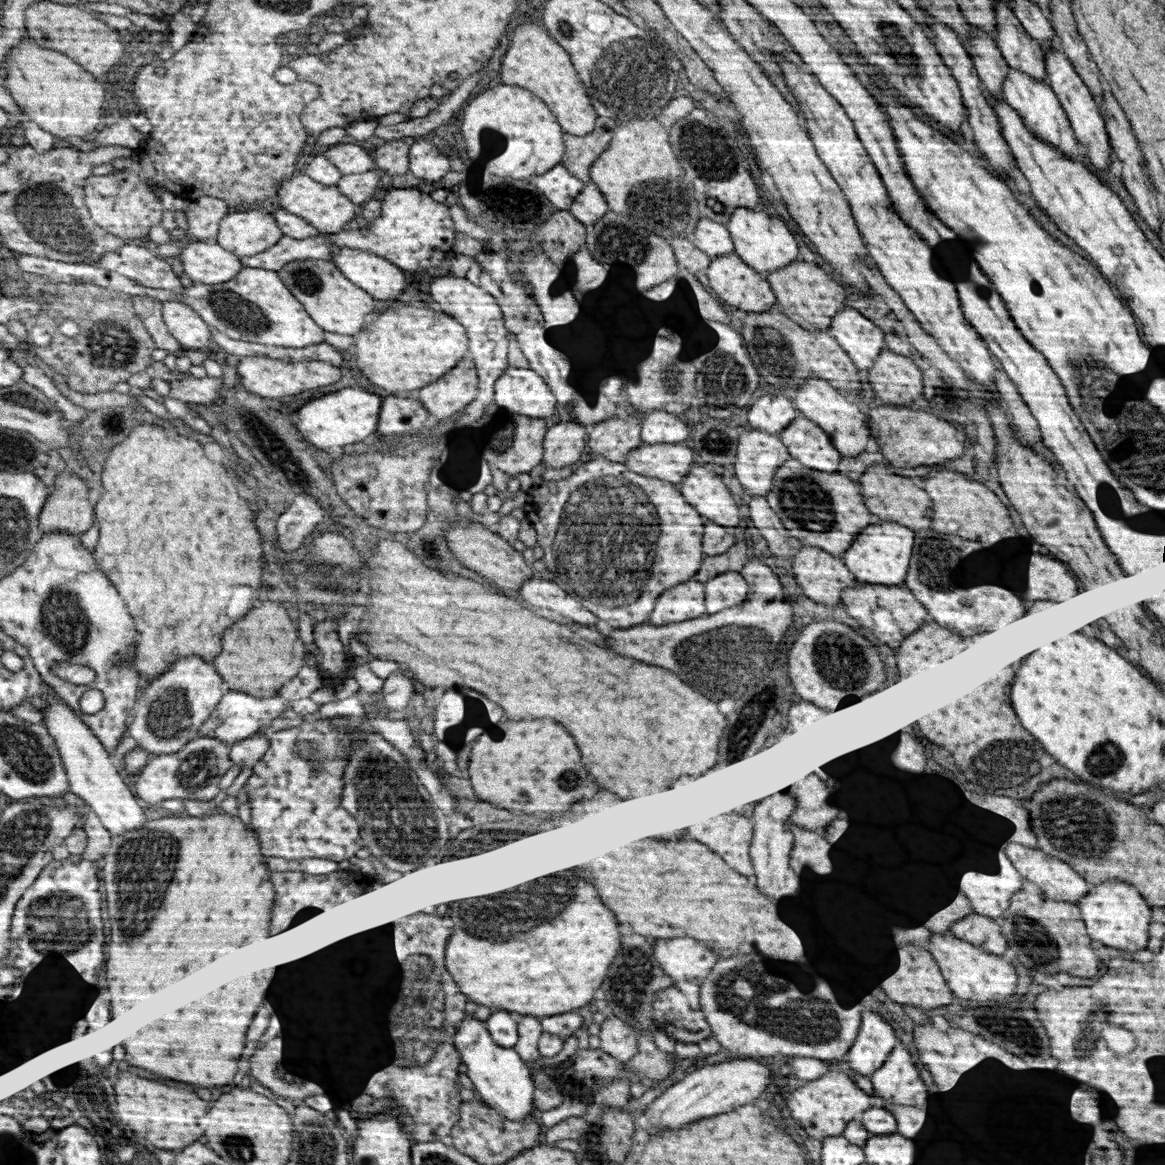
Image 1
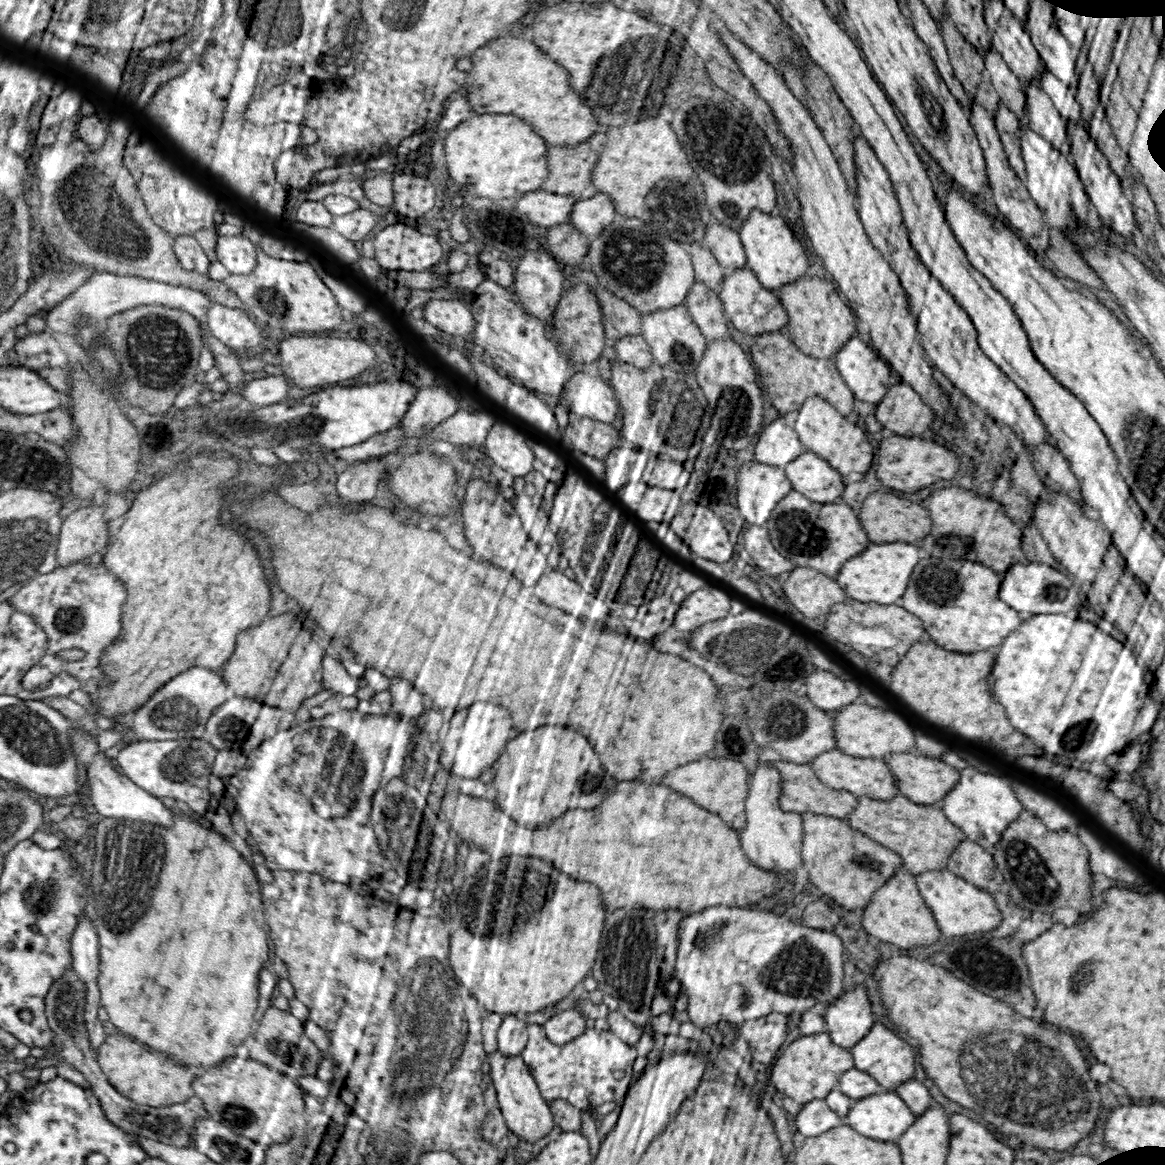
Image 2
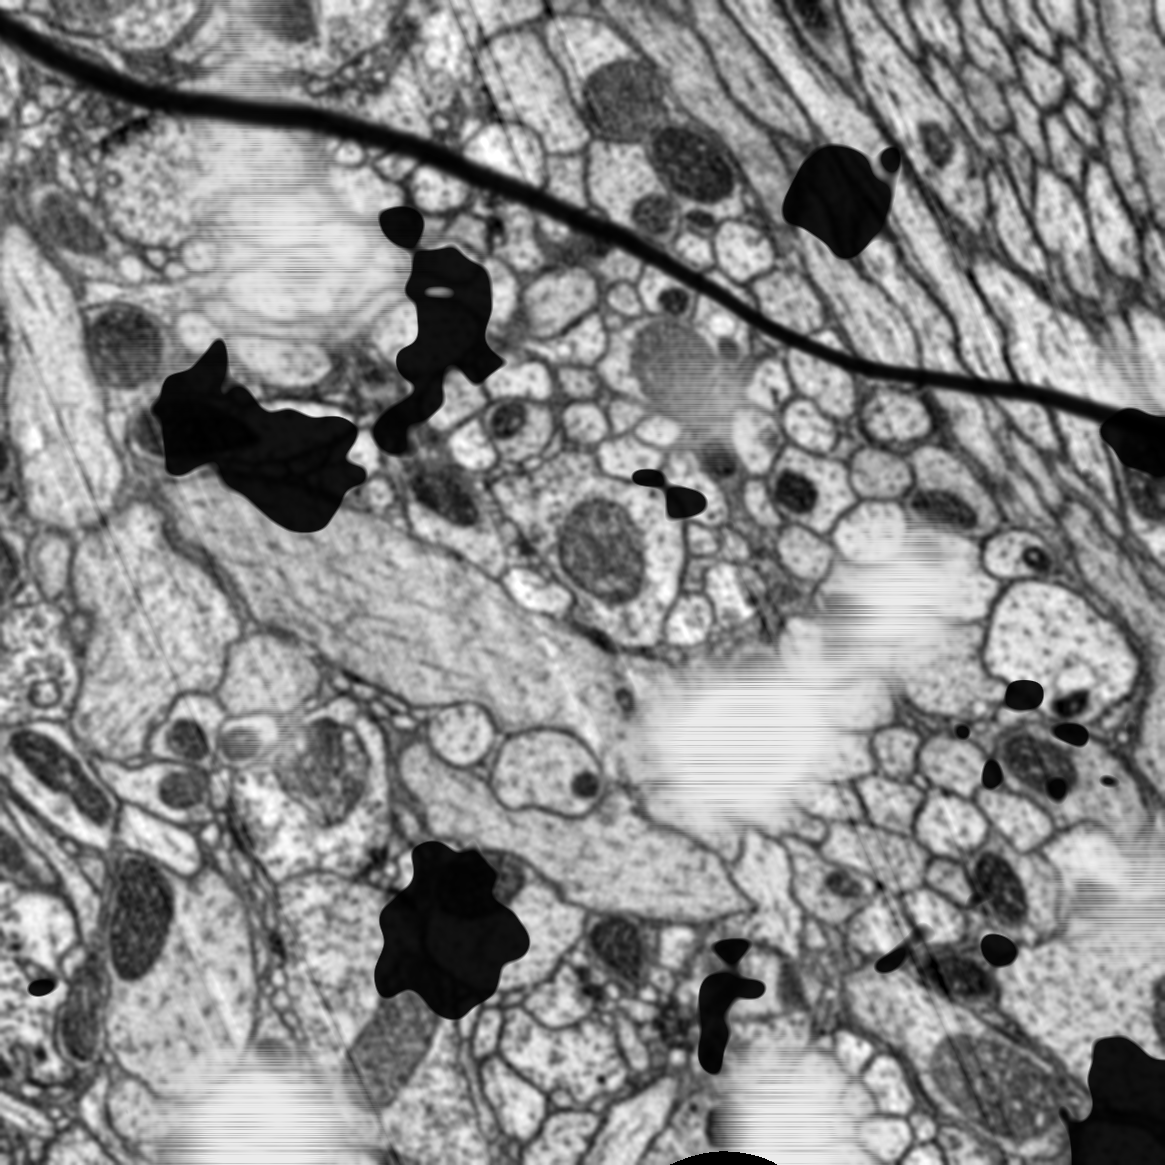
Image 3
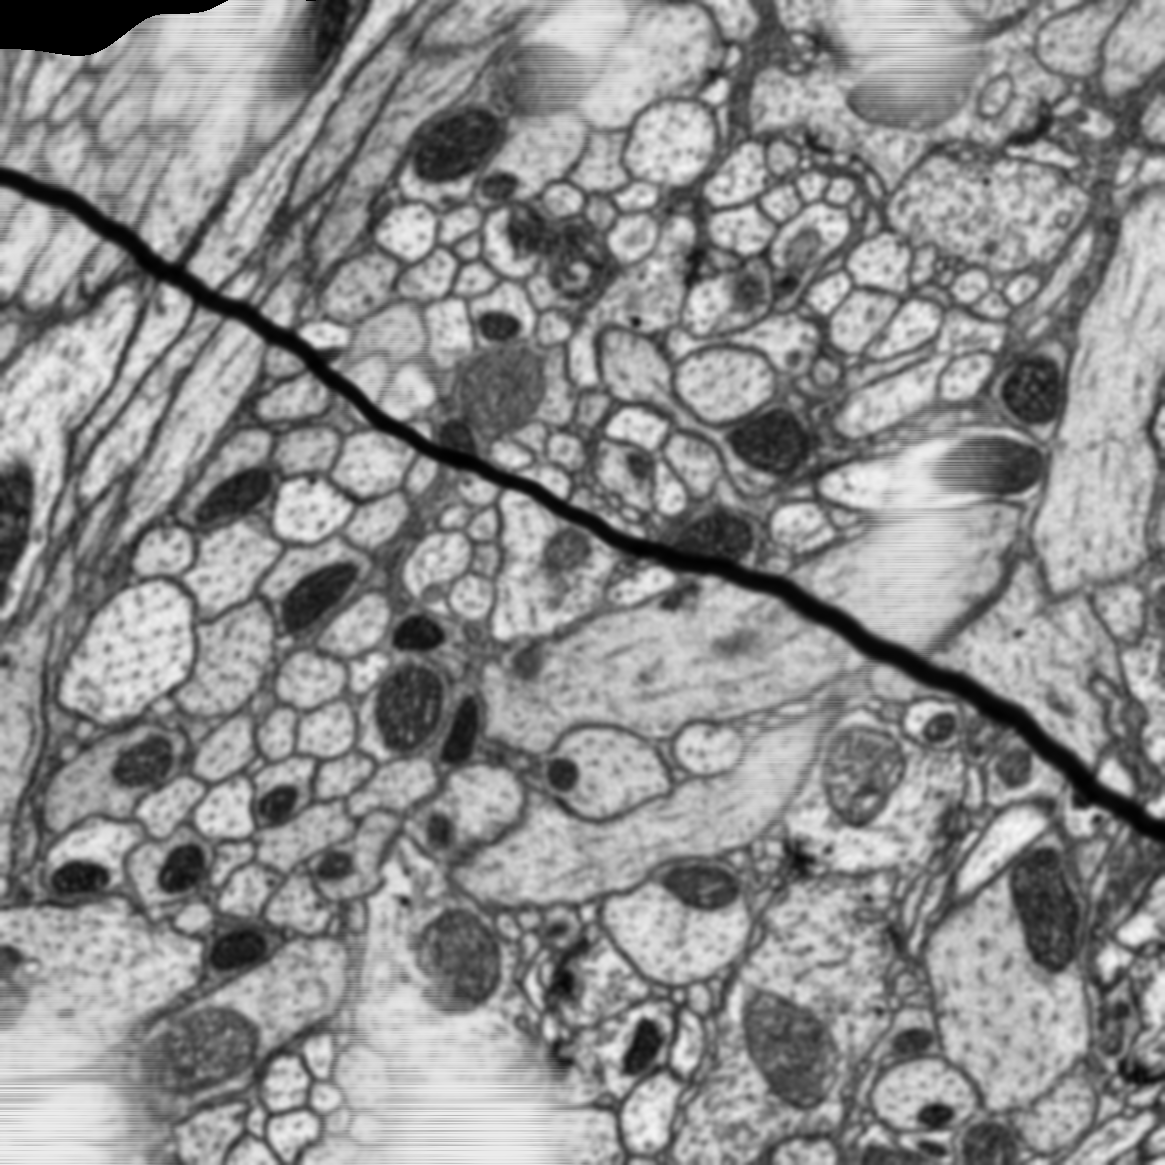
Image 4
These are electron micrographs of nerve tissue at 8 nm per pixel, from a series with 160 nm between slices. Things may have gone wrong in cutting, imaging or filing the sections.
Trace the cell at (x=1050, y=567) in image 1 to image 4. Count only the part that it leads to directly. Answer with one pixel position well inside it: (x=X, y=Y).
(x=163, y=552)

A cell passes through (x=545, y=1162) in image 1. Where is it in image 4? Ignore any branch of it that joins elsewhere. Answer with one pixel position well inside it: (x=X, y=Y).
(x=587, y=1138)

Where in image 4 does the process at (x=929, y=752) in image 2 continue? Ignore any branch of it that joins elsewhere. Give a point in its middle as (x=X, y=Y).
(x=276, y=738)

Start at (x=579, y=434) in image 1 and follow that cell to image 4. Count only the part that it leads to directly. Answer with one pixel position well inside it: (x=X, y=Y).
(x=569, y=452)

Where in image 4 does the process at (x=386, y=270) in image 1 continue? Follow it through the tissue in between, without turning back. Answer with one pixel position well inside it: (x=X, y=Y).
(x=825, y=295)

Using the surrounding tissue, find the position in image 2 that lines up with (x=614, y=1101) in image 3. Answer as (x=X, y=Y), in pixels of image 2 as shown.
(x=618, y=1112)

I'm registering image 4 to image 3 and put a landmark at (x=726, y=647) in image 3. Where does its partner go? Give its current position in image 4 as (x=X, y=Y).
(x=431, y=624)

